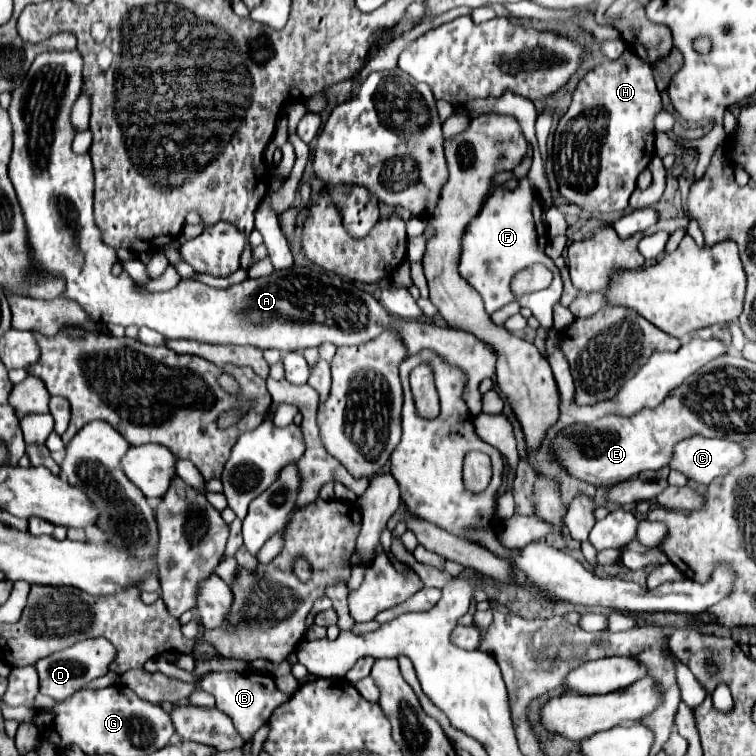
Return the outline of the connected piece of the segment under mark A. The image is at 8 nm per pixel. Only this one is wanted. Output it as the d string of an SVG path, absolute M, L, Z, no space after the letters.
M78 50L68 52L44 52L38 54L30 66L30 74L24 78L20 86L12 92L10 102L10 122L14 128L14 150L10 158L10 180L16 188L18 202L26 220L26 234L28 234L28 246L32 252L32 262L36 274L40 278L62 278L66 282L64 298L74 300L82 306L82 310L88 314L94 322L104 324L120 324L120 326L146 326L152 328L166 338L184 338L184 340L196 340L196 342L208 342L208 344L250 344L258 346L262 350L276 348L280 352L292 352L292 350L306 350L312 346L320 346L324 342L332 342L334 346L358 346L366 344L374 338L378 338L386 328L394 332L406 346L406 356L414 356L420 350L432 350L436 352L448 366L460 368L466 374L466 386L464 386L464 402L472 416L480 414L482 408L482 394L478 392L478 386L484 378L492 378L496 372L496 352L490 344L482 342L470 332L454 330L454 328L440 328L428 322L418 320L398 320L390 316L378 300L360 290L352 280L346 280L342 276L330 276L324 270L312 268L312 266L292 266L288 270L276 270L268 278L258 280L244 280L242 284L230 286L226 290L208 288L194 280L180 280L178 286L174 286L168 292L156 292L156 294L138 294L134 290L134 280L122 272L120 276L112 276L114 266L114 248L106 246L100 240L98 228L92 218L92 200L94 200L94 170L90 162L90 154L74 154L72 152L72 138L74 130L70 126L70 110L76 98L80 96L82 86L82 56Z

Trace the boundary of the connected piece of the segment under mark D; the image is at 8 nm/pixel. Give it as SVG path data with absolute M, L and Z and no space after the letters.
M90 638L90 640L76 642L74 646L50 654L36 662L36 670L40 676L40 692L54 698L56 702L64 702L74 692L88 686L92 680L104 676L112 660L114 660L114 646L110 646L110 642L106 642L104 638Z

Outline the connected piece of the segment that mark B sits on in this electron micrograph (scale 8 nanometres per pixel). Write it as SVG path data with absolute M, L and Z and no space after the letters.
M216 672L216 674L204 674L196 676L198 690L204 690L216 698L216 706L220 712L228 714L236 726L236 730L242 734L244 740L248 740L268 718L270 714L288 700L286 694L282 694L276 684L274 676L262 676L256 672L240 674L240 672Z

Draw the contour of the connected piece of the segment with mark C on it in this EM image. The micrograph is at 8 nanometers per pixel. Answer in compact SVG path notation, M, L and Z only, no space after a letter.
M694 436L682 440L682 444L676 446L670 468L682 472L692 482L710 484L714 478L726 476L744 460L744 444L740 442Z

